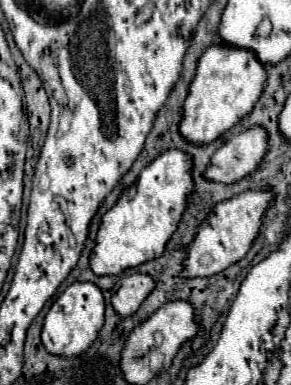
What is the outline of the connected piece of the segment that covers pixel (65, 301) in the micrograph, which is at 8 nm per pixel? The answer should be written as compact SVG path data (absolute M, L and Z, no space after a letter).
M73 282L53 302L53 306L49 308L43 320L41 342L45 350L57 356L79 356L97 338L99 328L103 326L103 314L105 314L105 302L103 302L101 290L91 282Z

